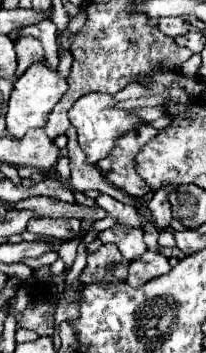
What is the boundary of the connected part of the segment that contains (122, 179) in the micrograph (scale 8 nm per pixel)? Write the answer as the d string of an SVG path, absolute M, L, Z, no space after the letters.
M149 124L139 126L133 134L121 138L121 142L117 142L117 146L113 148L113 154L97 162L97 168L103 172L107 180L111 180L117 188L125 190L129 196L149 194L151 192L149 184L137 174L135 156L147 142L157 138L157 134L159 130Z

